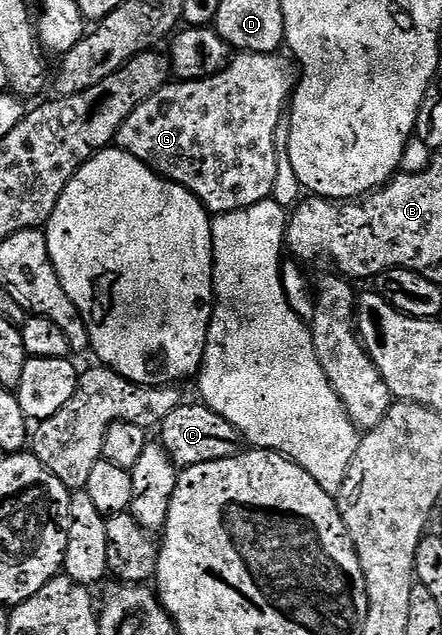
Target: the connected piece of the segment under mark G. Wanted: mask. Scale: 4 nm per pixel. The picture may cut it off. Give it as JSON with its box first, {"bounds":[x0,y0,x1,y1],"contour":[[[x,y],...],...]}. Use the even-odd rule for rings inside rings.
{"bounds":[116,52,292,215],"contour":[[[239,52],[231,60],[230,64],[222,69],[216,75],[206,77],[202,81],[178,81],[177,83],[168,83],[156,95],[144,99],[124,119],[116,138],[117,148],[123,149],[125,153],[131,153],[136,159],[140,159],[144,164],[150,166],[155,173],[166,178],[167,181],[174,181],[182,185],[190,193],[198,196],[198,200],[206,206],[211,214],[219,215],[228,212],[235,212],[238,209],[250,208],[262,201],[269,201],[273,198],[274,188],[277,179],[277,151],[276,151],[276,127],[279,126],[280,117],[288,109],[288,102],[292,97],[292,77],[290,81],[290,65],[278,53],[243,53]]]}

